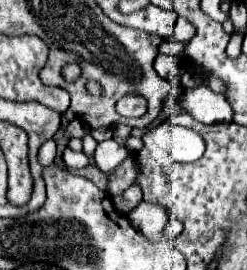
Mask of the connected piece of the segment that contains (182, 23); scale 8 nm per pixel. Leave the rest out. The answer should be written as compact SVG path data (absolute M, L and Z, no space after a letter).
M180 17L176 27L174 27L174 33L172 33L170 41L174 41L174 43L186 43L186 41L190 41L194 37L194 33L196 33L196 29L184 17Z

